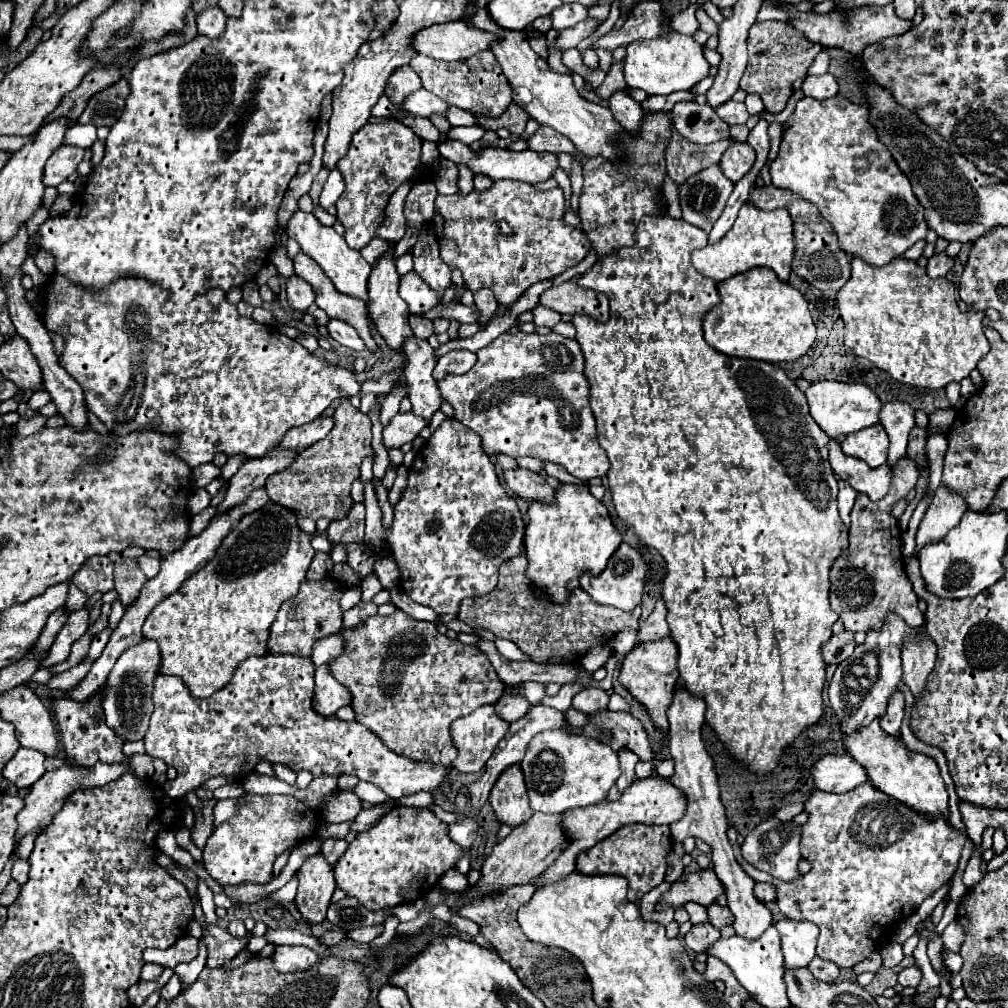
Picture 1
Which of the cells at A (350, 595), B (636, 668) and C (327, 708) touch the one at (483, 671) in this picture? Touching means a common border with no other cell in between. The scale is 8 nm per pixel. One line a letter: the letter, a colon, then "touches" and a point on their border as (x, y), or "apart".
A: touches (352, 607)
B: apart
C: touches (339, 683)

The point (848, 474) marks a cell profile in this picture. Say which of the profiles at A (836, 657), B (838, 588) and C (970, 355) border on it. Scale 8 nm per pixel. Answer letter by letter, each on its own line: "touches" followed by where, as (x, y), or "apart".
A: apart
B: touches (884, 495)
C: apart

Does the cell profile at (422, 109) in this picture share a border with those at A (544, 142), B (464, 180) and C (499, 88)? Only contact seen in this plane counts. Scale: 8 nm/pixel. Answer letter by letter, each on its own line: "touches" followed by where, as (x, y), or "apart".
A: apart
B: apart
C: touches (435, 95)

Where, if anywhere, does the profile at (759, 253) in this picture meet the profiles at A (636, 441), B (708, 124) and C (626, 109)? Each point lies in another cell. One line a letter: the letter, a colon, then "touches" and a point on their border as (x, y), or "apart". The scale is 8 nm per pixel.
A: touches (695, 268)
B: apart
C: apart

